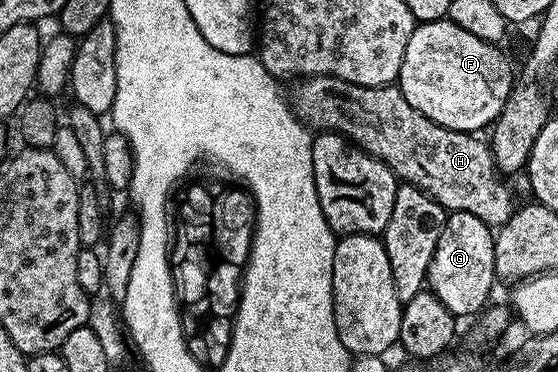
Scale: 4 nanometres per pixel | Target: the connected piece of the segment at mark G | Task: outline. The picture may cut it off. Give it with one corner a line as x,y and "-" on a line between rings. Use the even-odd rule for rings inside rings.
468,212
450,213
445,226
441,230
441,238
437,238
437,250
433,250
433,262
429,262
426,287
433,294
437,294
437,298
441,298
441,302
445,302
447,309
456,318
463,318
463,316
471,315
474,317
488,307
489,301
487,299
491,296
491,287
494,284
497,284
497,277
495,275
495,237
493,229
485,222
481,222
481,218
477,218

